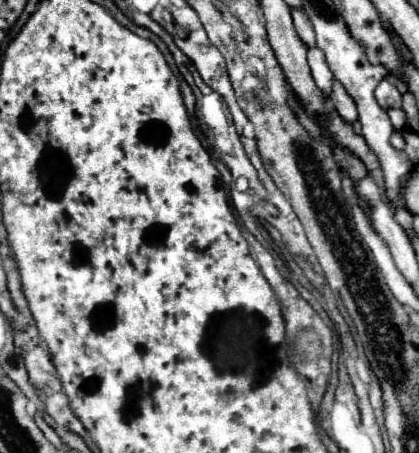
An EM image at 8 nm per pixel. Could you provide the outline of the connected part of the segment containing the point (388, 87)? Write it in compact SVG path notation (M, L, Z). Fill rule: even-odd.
M387 78L375 88L375 98L383 110L401 108L401 92Z

